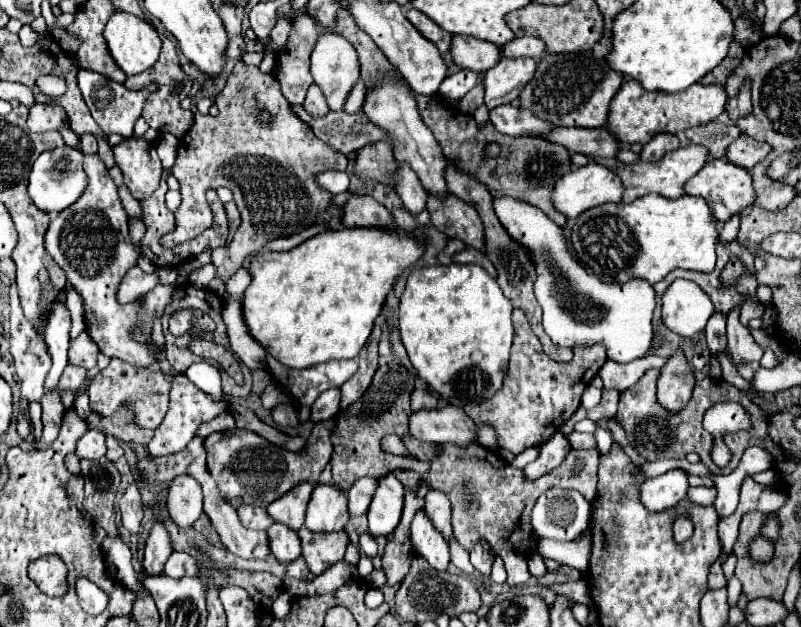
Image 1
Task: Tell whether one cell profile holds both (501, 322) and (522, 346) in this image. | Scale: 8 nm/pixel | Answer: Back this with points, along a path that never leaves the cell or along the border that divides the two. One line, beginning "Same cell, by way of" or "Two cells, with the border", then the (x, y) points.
Two cells, with the border (495, 394), (500, 391), (500, 388), (503, 388), (504, 376), (508, 371), (513, 341), (516, 337), (516, 331), (512, 322), (514, 308)

